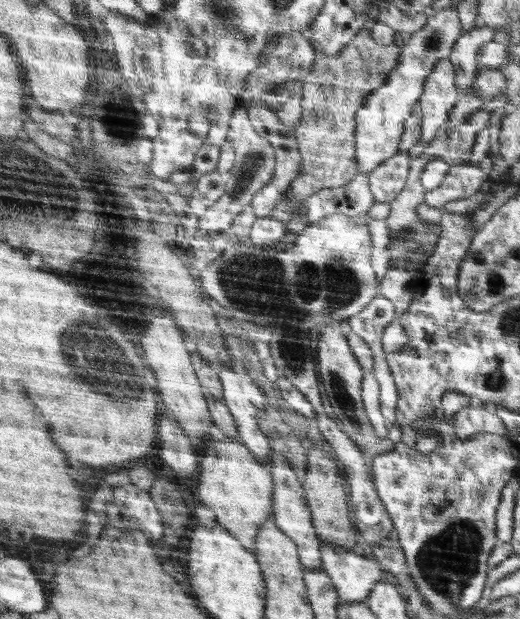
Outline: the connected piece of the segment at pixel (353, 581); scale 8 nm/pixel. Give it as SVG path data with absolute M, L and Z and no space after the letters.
M332 543L321 544L324 566L335 586L340 603L366 602L369 593L381 579L378 561L369 561L357 553Z

